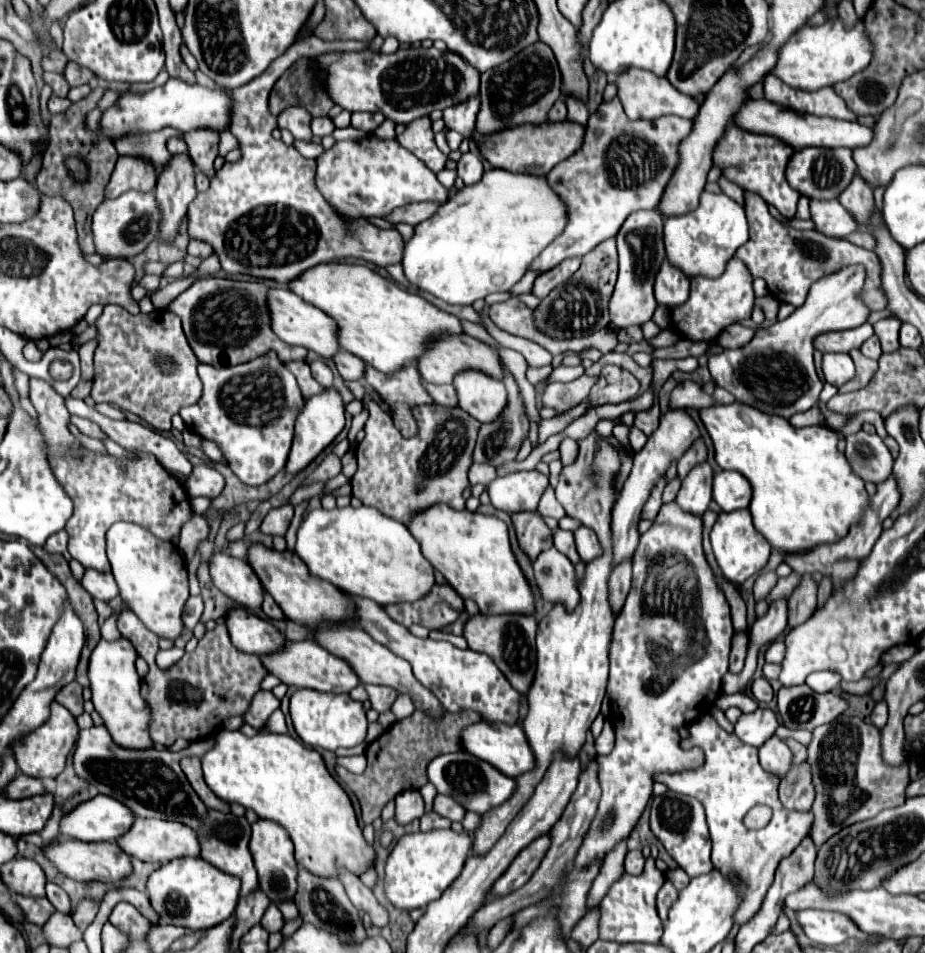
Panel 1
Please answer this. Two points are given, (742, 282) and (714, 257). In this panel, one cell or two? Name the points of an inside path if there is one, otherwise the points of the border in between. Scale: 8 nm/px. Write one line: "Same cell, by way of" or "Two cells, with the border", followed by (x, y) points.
Two cells, with the border (691, 279), (696, 276), (705, 276), (706, 278), (718, 278), (718, 276), (721, 276), (724, 273), (724, 270), (726, 269), (728, 262), (734, 257)

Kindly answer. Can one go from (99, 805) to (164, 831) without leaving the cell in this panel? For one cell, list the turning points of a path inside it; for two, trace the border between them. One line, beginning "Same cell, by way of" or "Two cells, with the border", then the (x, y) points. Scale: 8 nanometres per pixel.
Two cells, with the border (117, 841), (117, 839), (120, 836), (122, 836), (122, 834), (125, 834), (128, 830), (130, 830), (132, 824), (134, 823), (135, 817)

